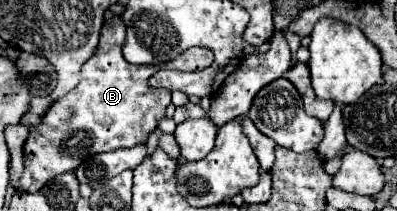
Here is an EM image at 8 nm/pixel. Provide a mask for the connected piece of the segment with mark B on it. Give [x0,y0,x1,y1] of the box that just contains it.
[18,17,214,193]

